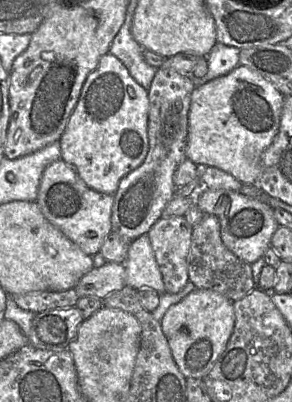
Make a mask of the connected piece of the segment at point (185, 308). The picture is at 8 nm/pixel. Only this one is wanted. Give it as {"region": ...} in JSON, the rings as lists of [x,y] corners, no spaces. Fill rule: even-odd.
{"region":[[[196,288],[164,315],[162,331],[185,378],[203,379],[226,348],[235,326],[233,303],[218,292]]]}

